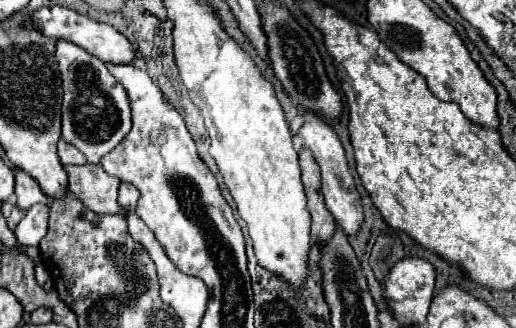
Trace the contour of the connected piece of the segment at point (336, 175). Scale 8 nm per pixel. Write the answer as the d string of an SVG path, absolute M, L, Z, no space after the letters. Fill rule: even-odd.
M305 114L305 122L299 130L299 134L295 136L297 142L303 146L303 148L309 148L317 160L317 164L321 166L321 192L325 196L325 204L327 204L327 210L333 214L333 218L337 220L337 224L341 224L341 228L349 234L349 236L355 236L363 224L363 206L361 206L361 196L355 188L355 182L353 182L353 176L347 168L347 158L345 158L345 150L337 138L337 134L323 122L319 120L317 116L313 114Z

